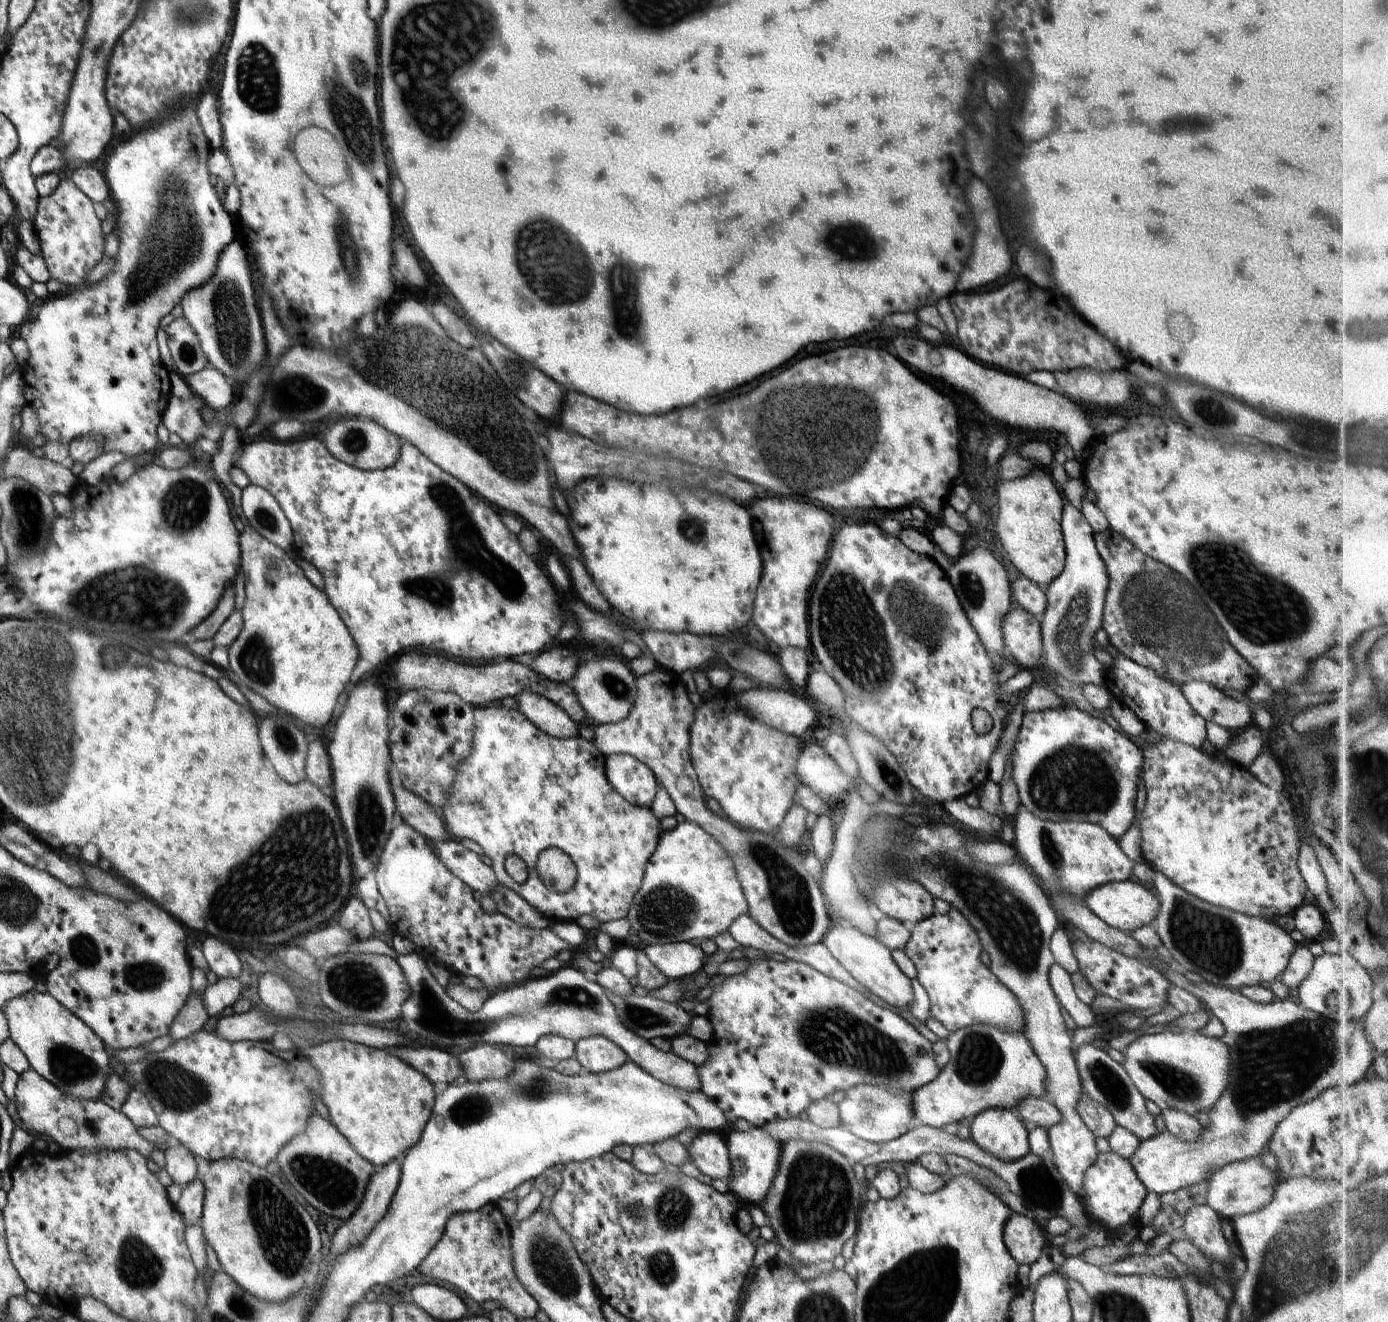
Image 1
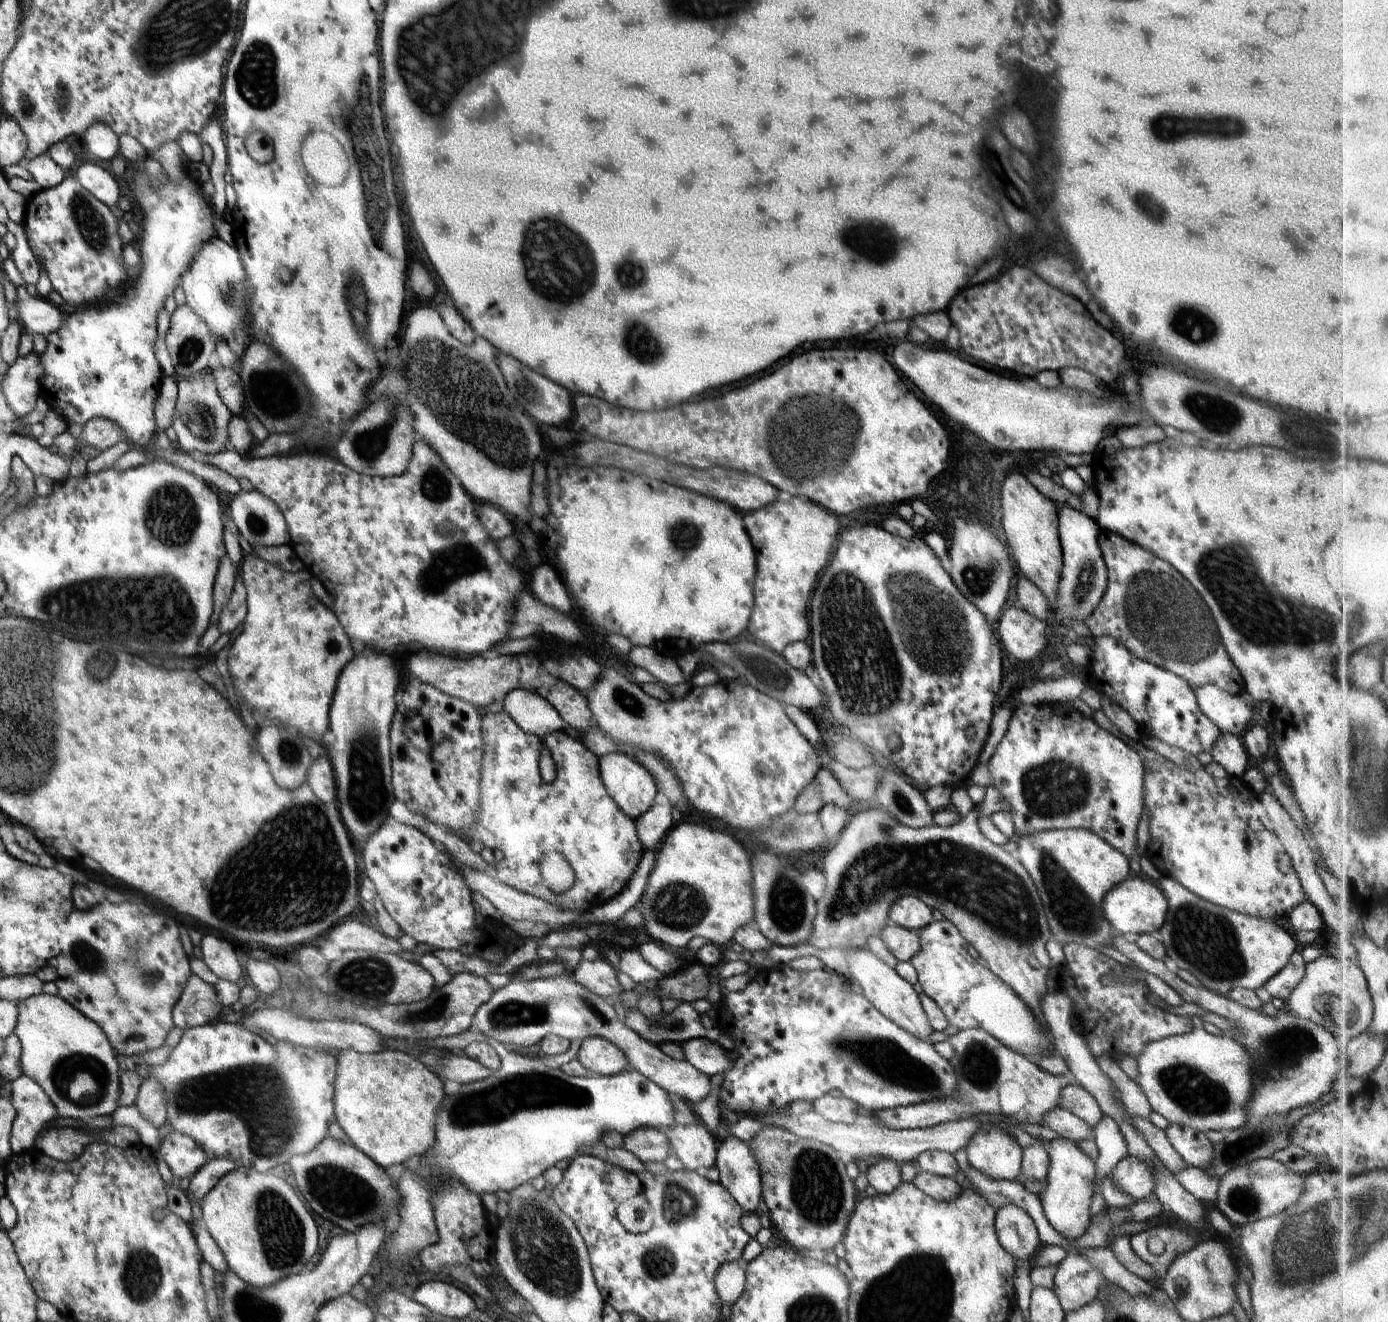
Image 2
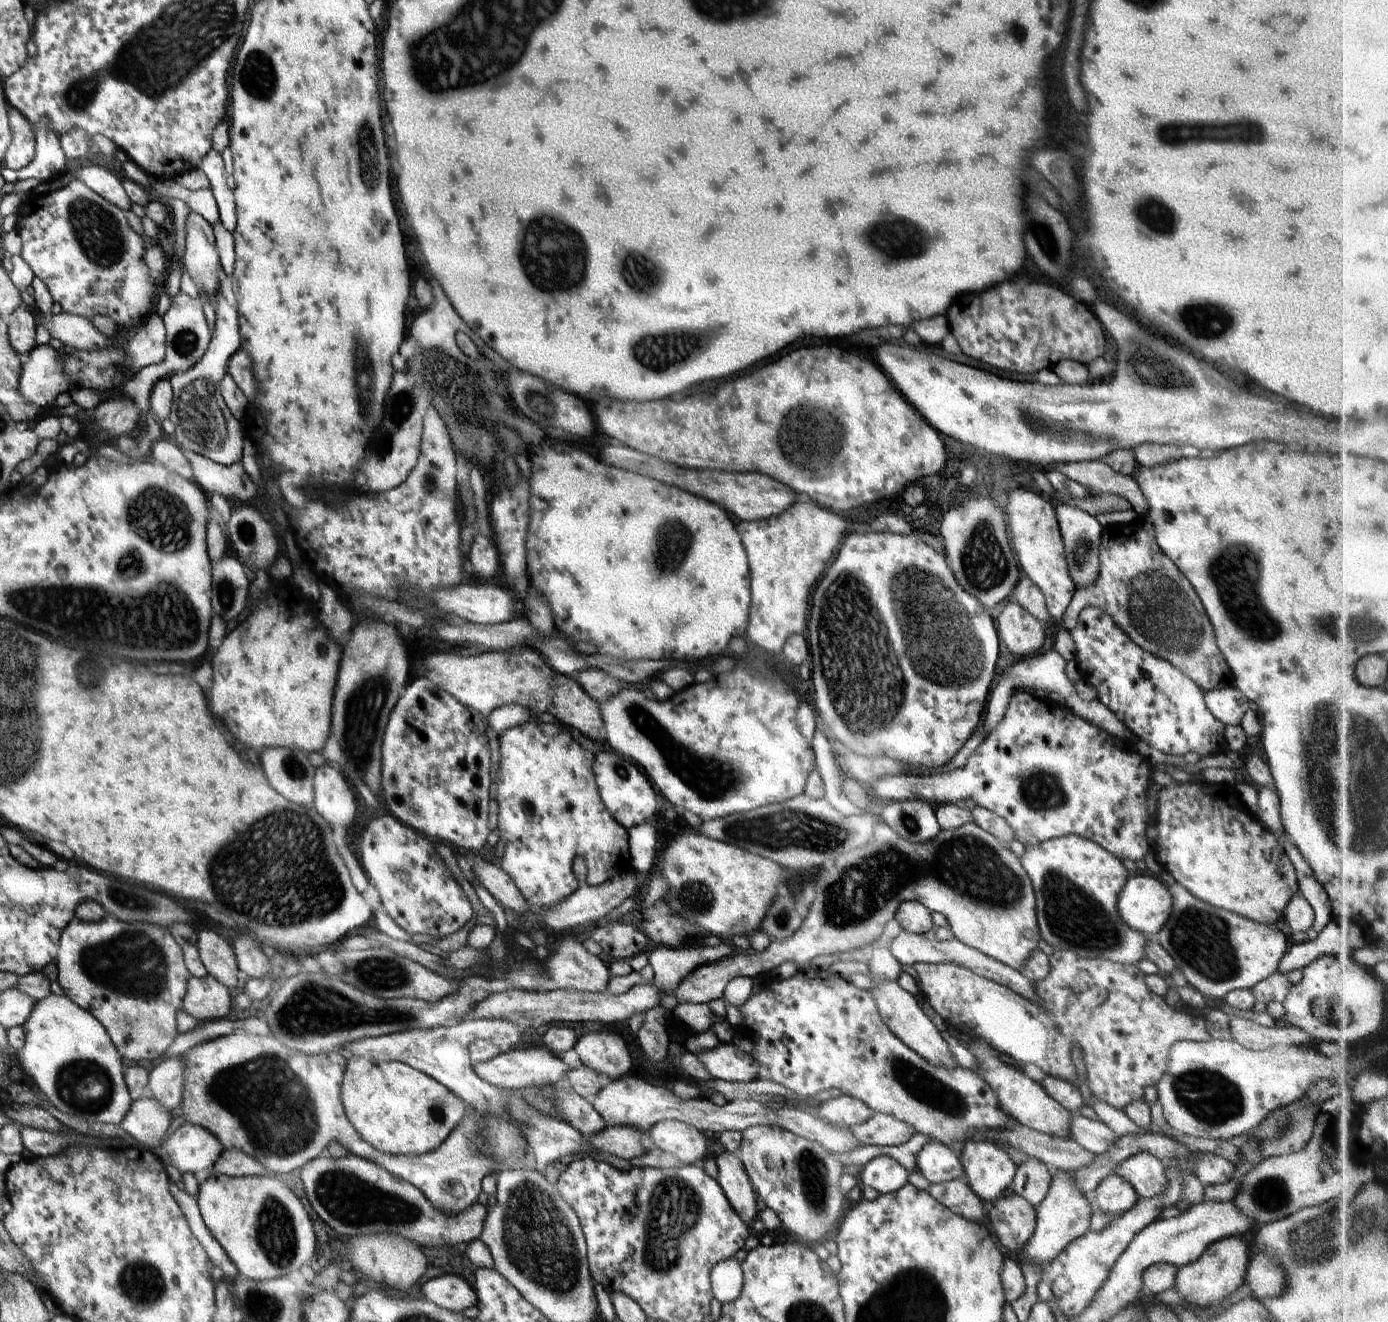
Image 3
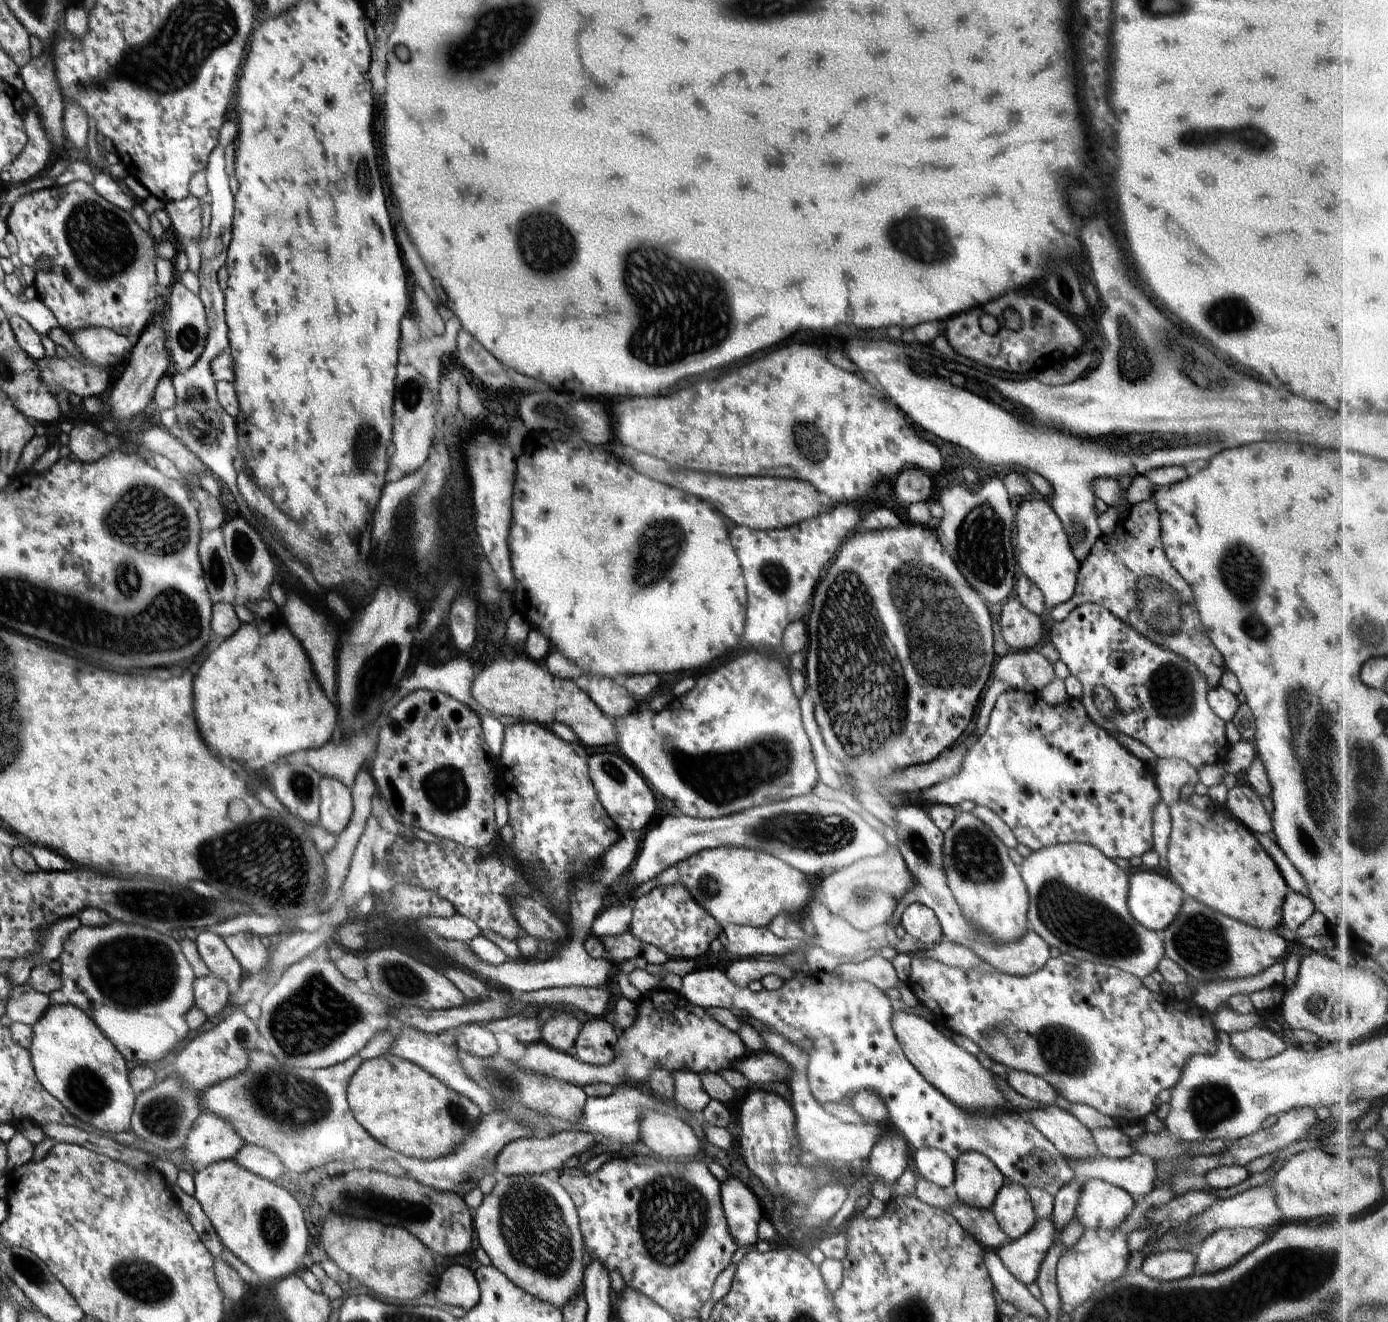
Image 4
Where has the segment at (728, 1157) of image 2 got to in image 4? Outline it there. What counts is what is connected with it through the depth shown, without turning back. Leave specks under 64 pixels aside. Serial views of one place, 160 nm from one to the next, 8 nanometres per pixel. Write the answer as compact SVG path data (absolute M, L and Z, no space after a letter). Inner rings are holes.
M733 1175L720 1184L727 1229L736 1248L755 1248L759 1241L757 1226L765 1216L756 1195Z

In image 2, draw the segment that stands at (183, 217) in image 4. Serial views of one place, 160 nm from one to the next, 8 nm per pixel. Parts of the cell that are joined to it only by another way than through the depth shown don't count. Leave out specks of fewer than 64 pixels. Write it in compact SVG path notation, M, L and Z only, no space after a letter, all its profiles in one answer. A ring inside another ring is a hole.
M212 235L197 248L188 268L179 276L179 282L186 295L185 302L206 322L215 342L217 338L223 338L230 344L235 336L234 331L242 321L247 328L249 304L244 292L248 282L235 246L231 247L221 238Z

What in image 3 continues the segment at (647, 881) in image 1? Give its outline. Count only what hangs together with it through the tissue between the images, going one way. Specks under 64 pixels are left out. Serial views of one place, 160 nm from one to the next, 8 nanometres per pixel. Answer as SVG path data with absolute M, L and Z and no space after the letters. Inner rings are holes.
M680 832L664 845L662 856L662 872L670 884L670 890L664 896L672 912L683 916L691 923L698 925L704 935L716 935L723 941L732 936L746 937L761 928L762 921L778 896L779 886L787 884L784 870L773 860L761 857L750 851L741 849L722 841L690 832Z

